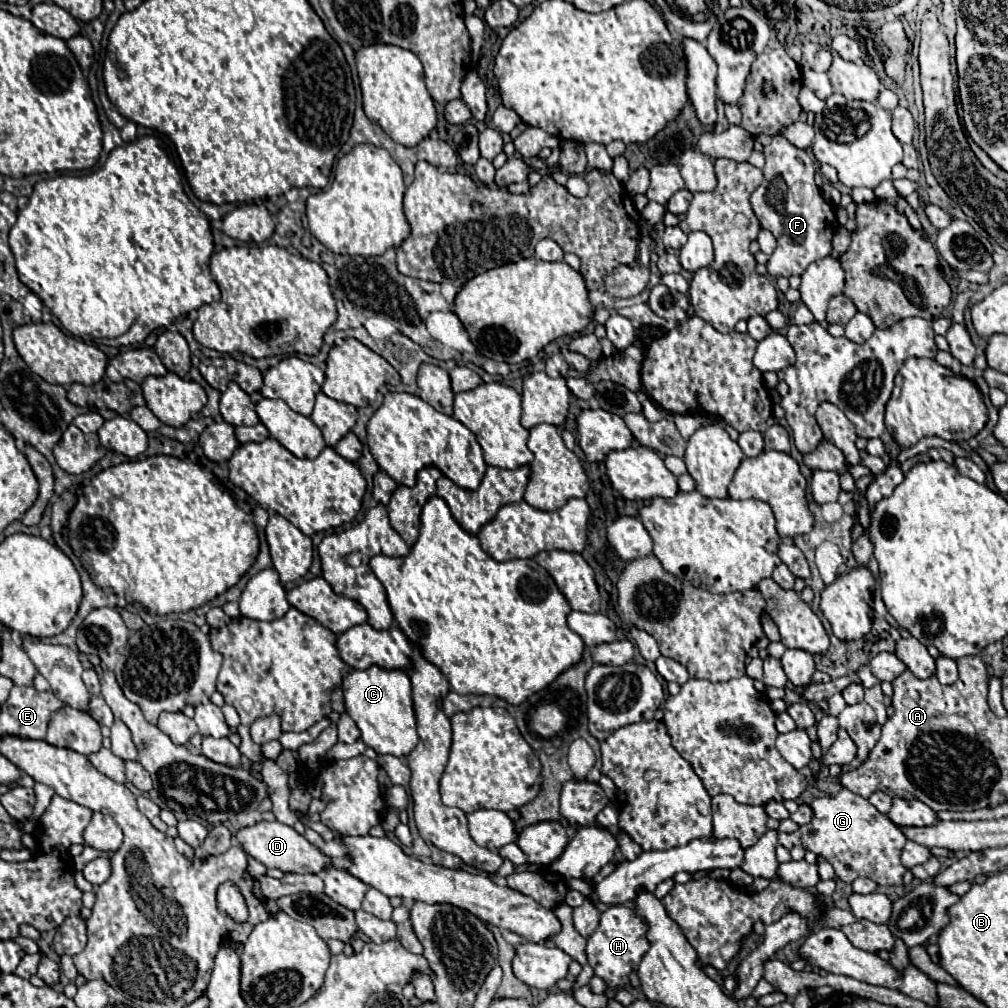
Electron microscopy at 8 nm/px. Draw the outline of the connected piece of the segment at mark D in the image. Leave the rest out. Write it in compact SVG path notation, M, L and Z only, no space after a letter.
M260 821L256 825L244 827L236 833L238 843L242 845L242 849L258 859L260 863L264 863L266 867L276 867L280 871L290 871L290 873L322 873L326 867L332 865L332 859L328 855L324 855L316 845L312 845L304 835L296 833L292 827L284 825L284 823L268 823L268 821Z

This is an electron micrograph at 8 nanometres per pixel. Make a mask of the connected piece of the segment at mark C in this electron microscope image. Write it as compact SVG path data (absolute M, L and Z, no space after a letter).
M370 667L364 671L350 671L342 683L346 713L362 731L364 745L372 747L378 755L394 755L406 759L418 745L416 715L412 703L412 683L404 671L386 671Z

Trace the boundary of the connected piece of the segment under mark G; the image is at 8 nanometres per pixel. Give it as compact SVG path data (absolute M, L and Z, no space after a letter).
M842 789L836 797L820 797L812 801L814 809L814 819L808 825L802 825L798 831L793 833L778 832L778 842L788 850L794 846L801 845L804 849L810 849L812 853L824 857L828 863L832 863L836 877L840 877L844 883L852 883L858 877L868 877L876 881L878 885L900 885L902 875L906 873L906 867L900 861L900 853L906 845L906 835L898 825L890 821L888 815L882 815L868 799Z

